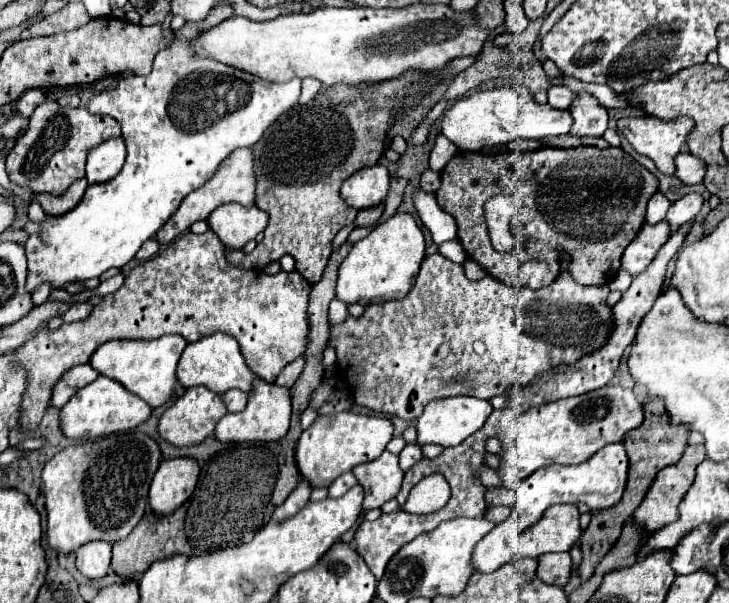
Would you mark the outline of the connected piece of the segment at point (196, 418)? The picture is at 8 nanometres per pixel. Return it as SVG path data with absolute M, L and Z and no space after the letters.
M196 385L196 387L190 387L186 389L186 393L182 397L178 397L162 415L160 419L160 425L158 425L158 431L160 435L176 445L176 447L188 447L188 445L196 445L196 443L202 443L208 435L212 435L216 423L226 415L226 407L220 399L218 393L206 389L204 385Z

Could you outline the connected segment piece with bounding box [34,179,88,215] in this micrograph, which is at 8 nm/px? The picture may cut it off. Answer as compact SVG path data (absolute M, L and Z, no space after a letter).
M78 179L62 195L40 193L40 195L34 195L34 199L40 201L40 205L42 205L46 215L64 215L66 211L74 209L80 203L86 187L88 187L88 181L86 179Z

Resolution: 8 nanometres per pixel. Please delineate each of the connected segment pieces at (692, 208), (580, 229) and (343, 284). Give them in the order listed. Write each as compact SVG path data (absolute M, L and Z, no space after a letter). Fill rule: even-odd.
M688 193L688 195L680 197L676 203L672 203L672 207L666 215L666 219L672 225L672 231L678 229L682 223L694 219L700 213L702 205L704 205L704 197L700 193Z
M542 147L538 151L508 151L502 155L484 155L484 153L472 153L462 151L458 153L440 173L440 189L436 191L438 205L450 213L456 219L458 225L458 239L470 259L480 263L492 277L506 285L514 287L530 287L530 289L542 289L550 285L558 269L562 265L562 255L570 257L570 273L576 283L580 285L608 285L618 269L620 259L626 249L626 245L636 237L640 227L644 225L646 215L646 203L658 189L658 179L642 167L638 161L634 161L628 153L624 153L620 147L572 147L572 149L554 149L554 147ZM508 193L516 195L524 201L530 213L528 217L528 229L532 231L532 239L528 247L512 249L510 253L498 253L490 245L488 227L482 219L482 205L488 197Z
M396 213L388 221L380 223L374 231L370 231L368 237L354 243L348 257L340 265L336 297L348 305L402 299L416 283L424 255L424 235L416 219L410 213Z

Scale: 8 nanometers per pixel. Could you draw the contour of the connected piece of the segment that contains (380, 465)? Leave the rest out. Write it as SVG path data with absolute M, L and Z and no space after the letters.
M384 451L374 461L356 465L352 473L364 487L364 511L376 509L396 497L404 477L404 471L398 465L398 455L390 451Z

